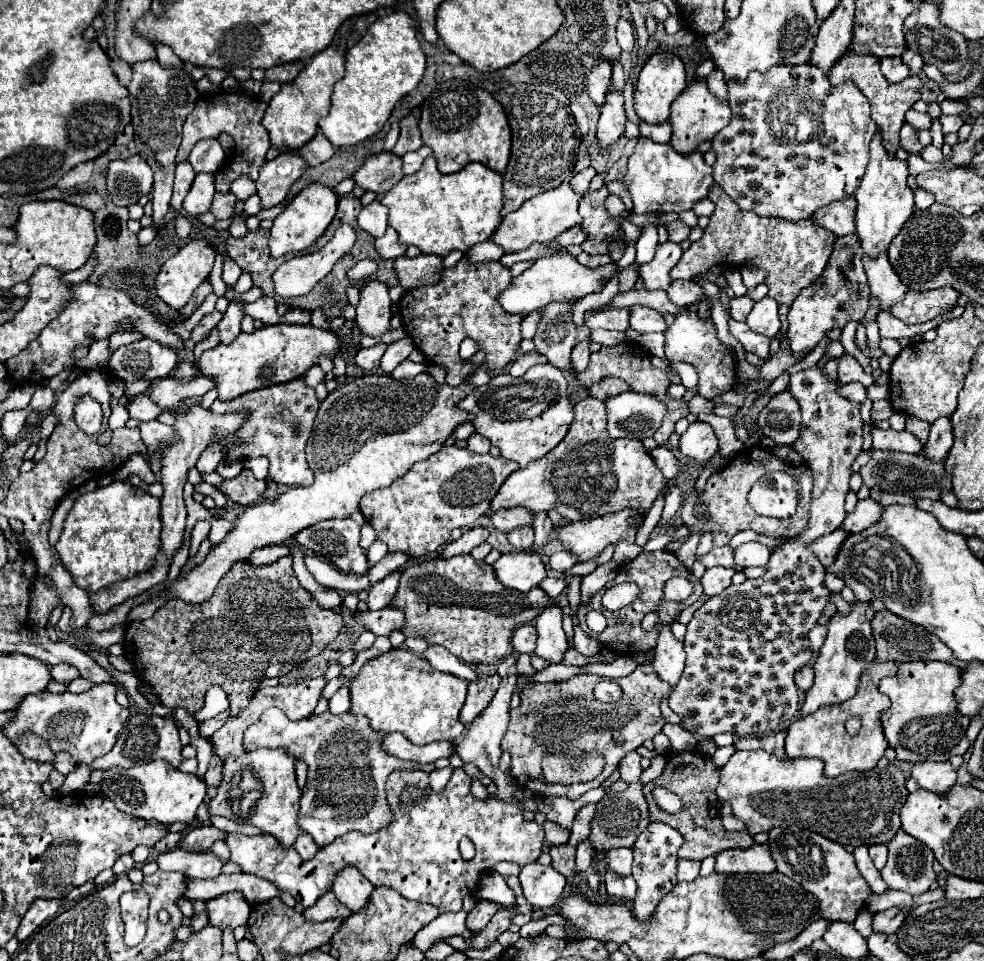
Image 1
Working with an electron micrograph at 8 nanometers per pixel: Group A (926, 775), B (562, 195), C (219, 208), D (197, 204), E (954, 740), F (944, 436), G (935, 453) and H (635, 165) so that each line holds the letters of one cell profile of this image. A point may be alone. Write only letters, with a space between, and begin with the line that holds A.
A
B
C
D
E
F G
H

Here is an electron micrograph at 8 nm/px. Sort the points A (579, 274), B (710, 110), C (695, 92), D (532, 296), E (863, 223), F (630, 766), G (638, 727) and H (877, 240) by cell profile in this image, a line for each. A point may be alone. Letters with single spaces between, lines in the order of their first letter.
A D
B C
E H
F
G

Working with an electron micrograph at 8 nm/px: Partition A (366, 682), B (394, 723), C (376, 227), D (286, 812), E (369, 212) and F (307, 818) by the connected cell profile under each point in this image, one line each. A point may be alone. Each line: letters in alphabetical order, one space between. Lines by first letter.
A B
C E
D
F

